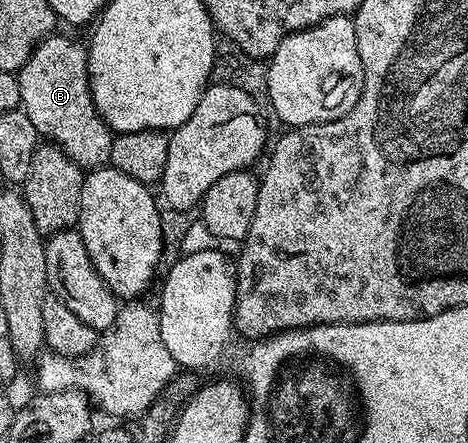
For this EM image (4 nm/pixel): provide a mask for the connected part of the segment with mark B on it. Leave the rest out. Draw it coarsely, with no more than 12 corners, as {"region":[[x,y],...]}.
{"region":[[60,33],[16,72],[20,110],[82,169],[108,164],[89,53]]}

